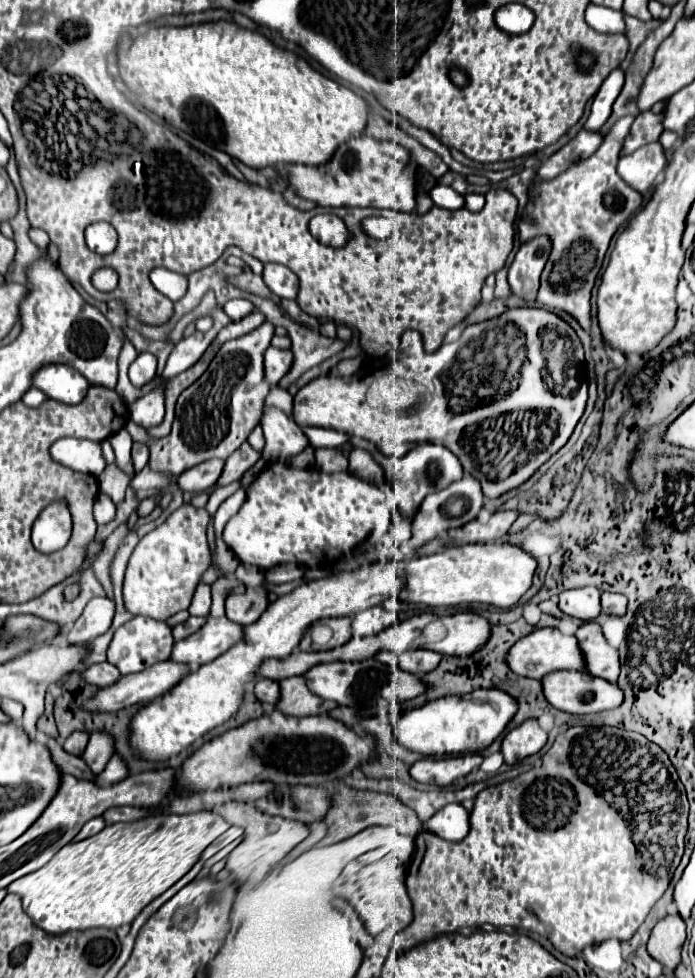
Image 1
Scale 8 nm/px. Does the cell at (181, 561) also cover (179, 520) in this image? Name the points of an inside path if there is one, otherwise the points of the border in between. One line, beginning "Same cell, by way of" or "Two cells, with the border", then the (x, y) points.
Same cell, by way of (175, 528)

